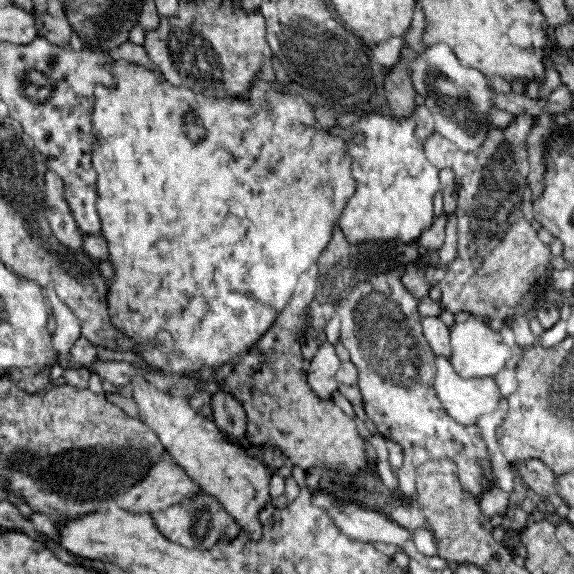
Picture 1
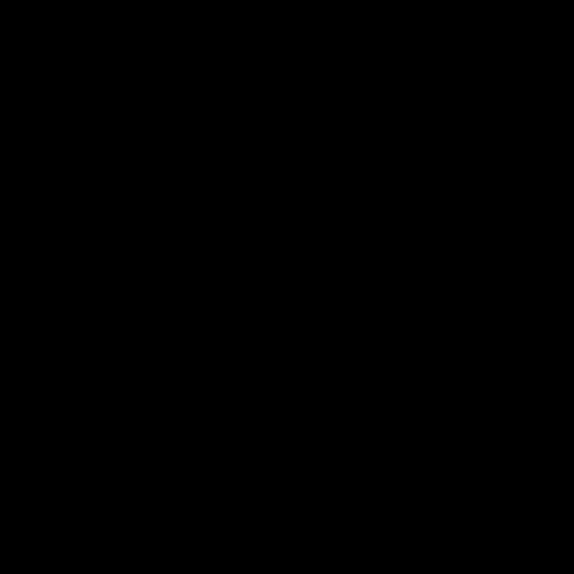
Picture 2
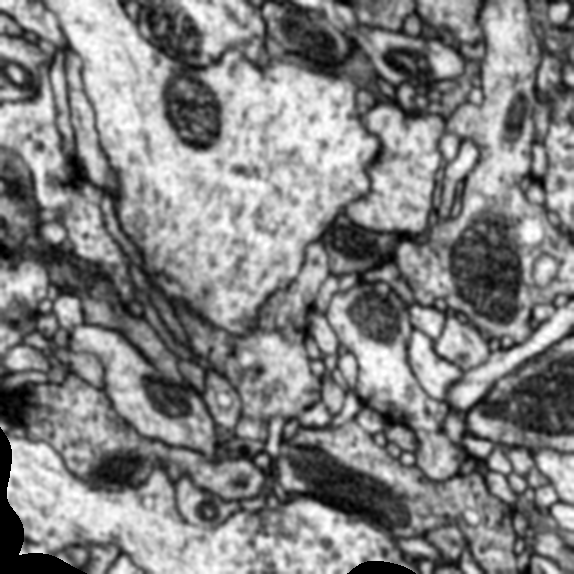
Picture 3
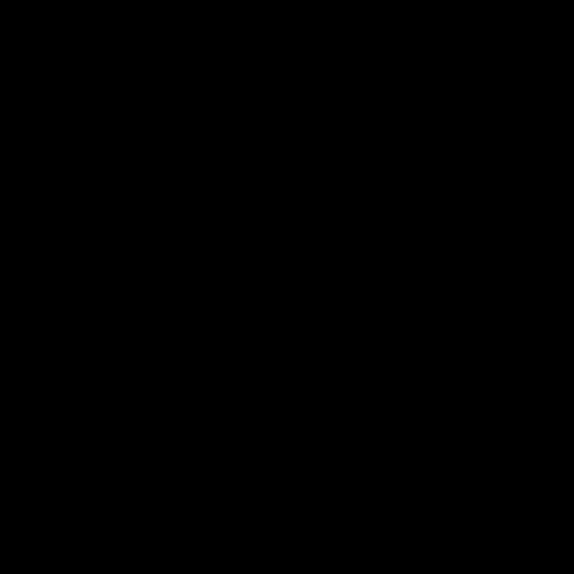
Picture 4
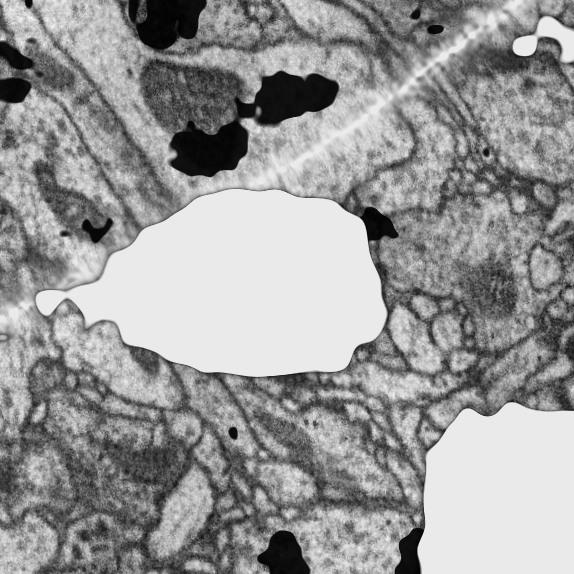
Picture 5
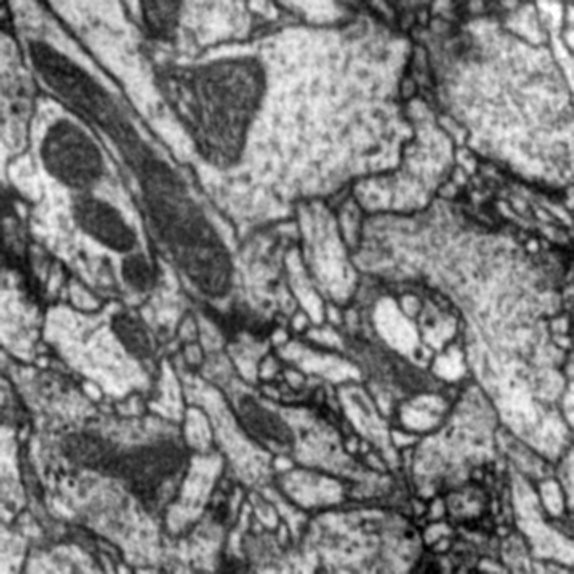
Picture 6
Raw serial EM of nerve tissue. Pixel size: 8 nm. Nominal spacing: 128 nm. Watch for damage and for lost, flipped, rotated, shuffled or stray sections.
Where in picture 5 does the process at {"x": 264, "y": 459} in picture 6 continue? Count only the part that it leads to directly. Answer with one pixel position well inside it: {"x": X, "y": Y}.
{"x": 207, "y": 396}

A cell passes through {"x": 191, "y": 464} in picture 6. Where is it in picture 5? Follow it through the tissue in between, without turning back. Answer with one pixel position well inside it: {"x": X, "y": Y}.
{"x": 184, "y": 515}

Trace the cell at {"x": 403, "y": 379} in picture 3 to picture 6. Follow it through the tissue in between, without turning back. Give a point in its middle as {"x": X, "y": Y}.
{"x": 326, "y": 257}

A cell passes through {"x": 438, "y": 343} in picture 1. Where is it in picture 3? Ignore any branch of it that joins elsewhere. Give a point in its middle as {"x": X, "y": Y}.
{"x": 427, "y": 319}

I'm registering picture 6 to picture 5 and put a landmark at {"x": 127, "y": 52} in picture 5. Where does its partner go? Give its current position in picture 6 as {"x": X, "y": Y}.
{"x": 133, "y": 48}

